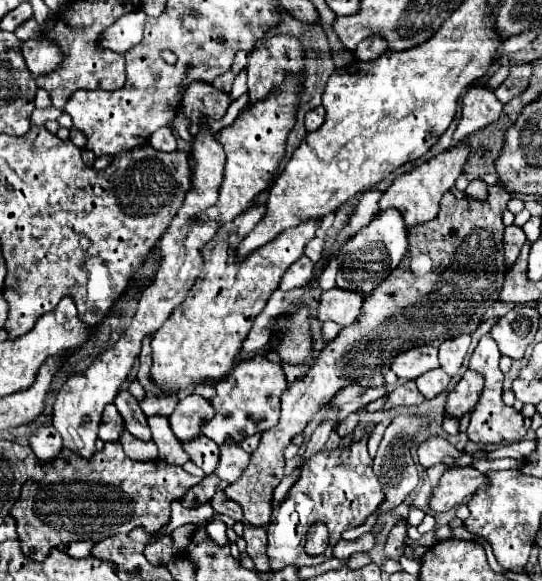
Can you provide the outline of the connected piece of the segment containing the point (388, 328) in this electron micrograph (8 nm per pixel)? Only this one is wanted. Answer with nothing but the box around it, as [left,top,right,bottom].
[223,184,511,526]

